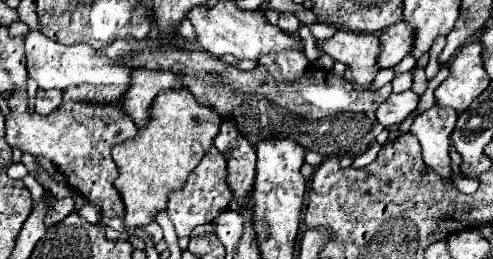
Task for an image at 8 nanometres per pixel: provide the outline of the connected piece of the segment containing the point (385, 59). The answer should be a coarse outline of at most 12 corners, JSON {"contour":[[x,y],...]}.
{"contour":[[398,21],[380,35],[378,65],[392,69],[412,51],[414,31]]}

